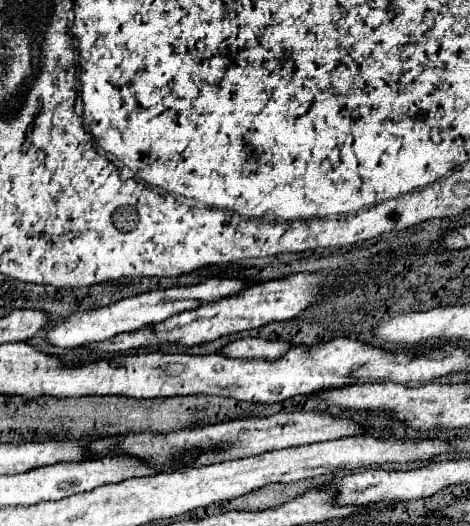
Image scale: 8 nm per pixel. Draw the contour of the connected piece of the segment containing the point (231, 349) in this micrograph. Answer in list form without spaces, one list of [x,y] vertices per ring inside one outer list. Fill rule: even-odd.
[[[239,338],[225,344],[219,354],[227,358],[239,360],[267,360],[275,362],[277,358],[285,356],[291,348],[291,342],[285,340],[265,340],[265,338]]]

